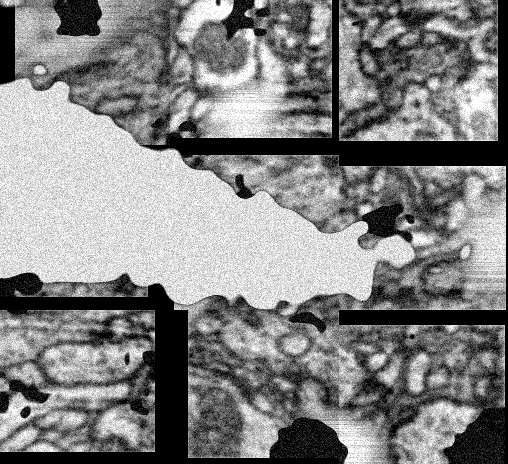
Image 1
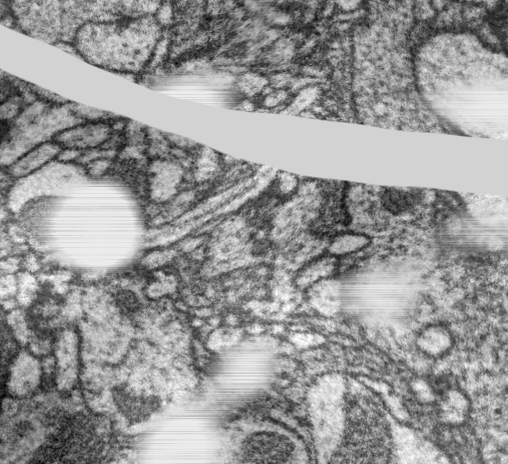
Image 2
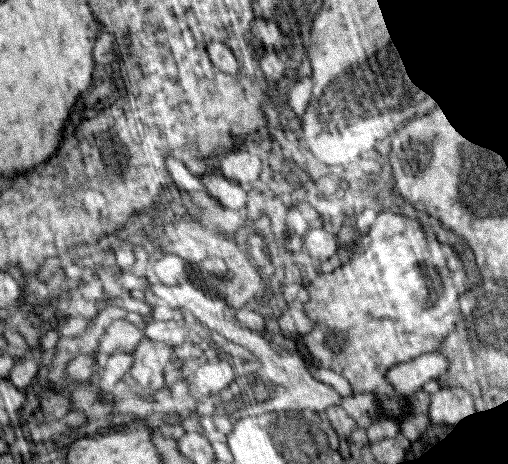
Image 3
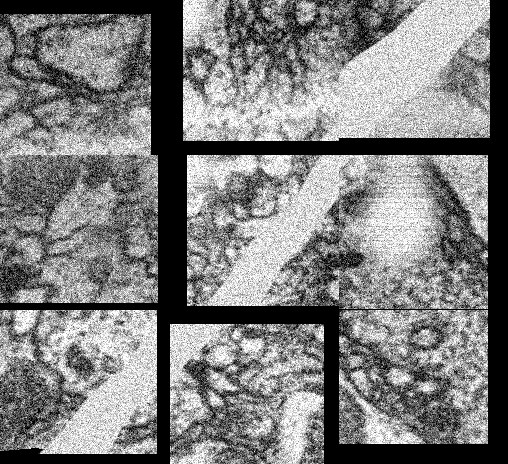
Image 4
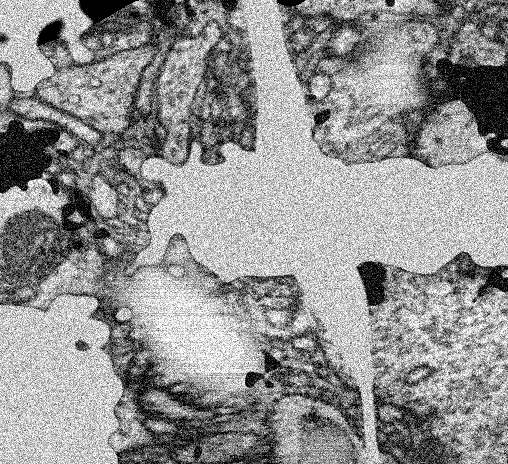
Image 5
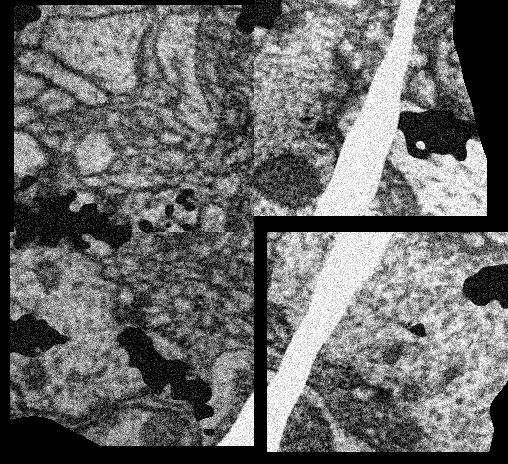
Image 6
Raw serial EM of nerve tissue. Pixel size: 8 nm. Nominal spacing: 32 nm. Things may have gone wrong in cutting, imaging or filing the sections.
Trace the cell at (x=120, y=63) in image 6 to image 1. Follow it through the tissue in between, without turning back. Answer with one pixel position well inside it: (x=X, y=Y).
(x=104, y=362)

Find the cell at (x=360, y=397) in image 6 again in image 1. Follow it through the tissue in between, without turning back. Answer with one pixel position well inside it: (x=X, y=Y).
(x=281, y=384)

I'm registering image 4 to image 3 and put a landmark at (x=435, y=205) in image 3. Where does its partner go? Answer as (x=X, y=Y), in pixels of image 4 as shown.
(x=179, y=455)

